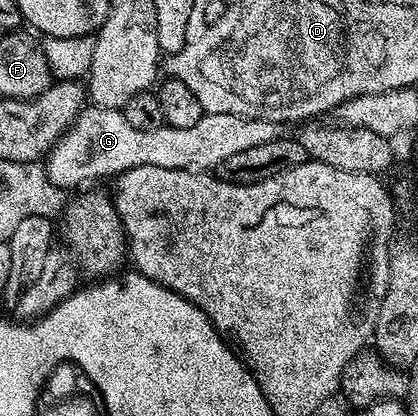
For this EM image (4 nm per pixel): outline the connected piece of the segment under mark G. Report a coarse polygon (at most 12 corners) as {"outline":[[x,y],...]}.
{"outline":[[88,106],[45,156],[70,189],[141,165],[218,169],[280,124],[203,114],[133,129]]}

